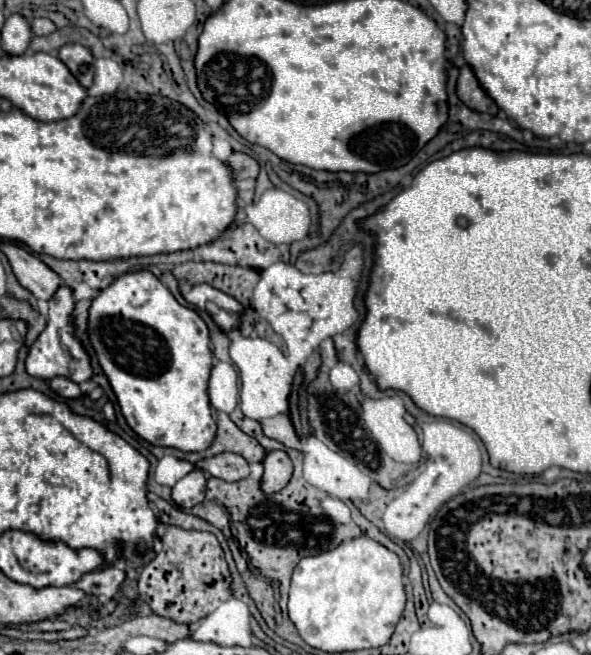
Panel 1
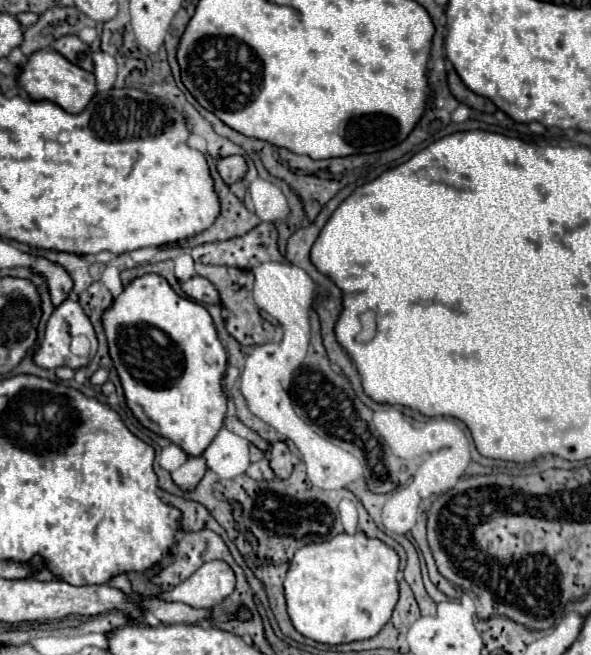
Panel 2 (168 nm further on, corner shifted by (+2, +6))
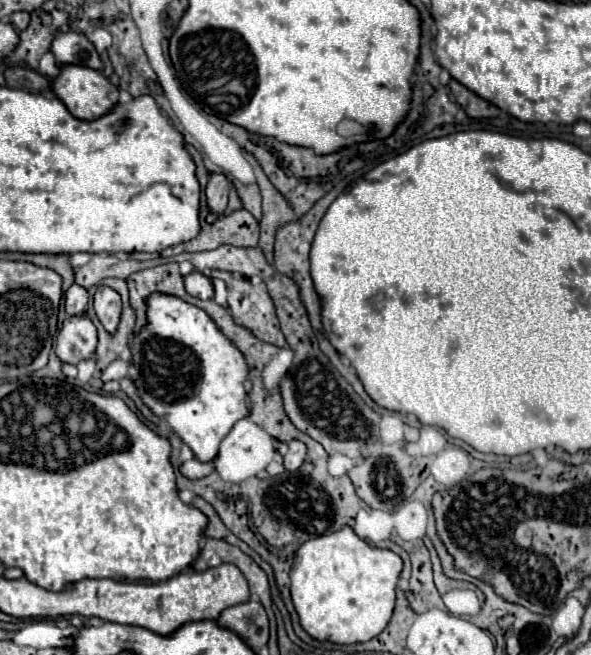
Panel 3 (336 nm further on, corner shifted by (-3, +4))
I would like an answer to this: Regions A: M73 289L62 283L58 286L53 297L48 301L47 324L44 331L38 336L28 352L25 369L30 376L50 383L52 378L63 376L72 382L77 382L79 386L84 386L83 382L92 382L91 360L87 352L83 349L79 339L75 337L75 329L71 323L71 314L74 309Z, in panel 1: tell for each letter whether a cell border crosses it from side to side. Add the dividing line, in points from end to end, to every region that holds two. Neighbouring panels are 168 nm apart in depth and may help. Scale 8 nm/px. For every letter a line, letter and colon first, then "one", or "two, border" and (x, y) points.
A: one

